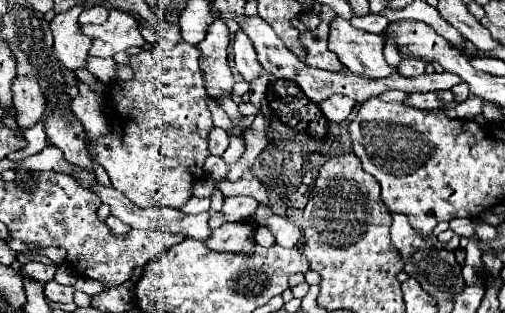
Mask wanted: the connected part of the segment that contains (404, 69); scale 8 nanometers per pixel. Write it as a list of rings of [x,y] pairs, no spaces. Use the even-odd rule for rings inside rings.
[[[403,58],[401,64],[399,64],[399,72],[403,76],[419,76],[419,74],[425,72],[425,66],[427,66],[425,60],[419,60],[419,58]]]

